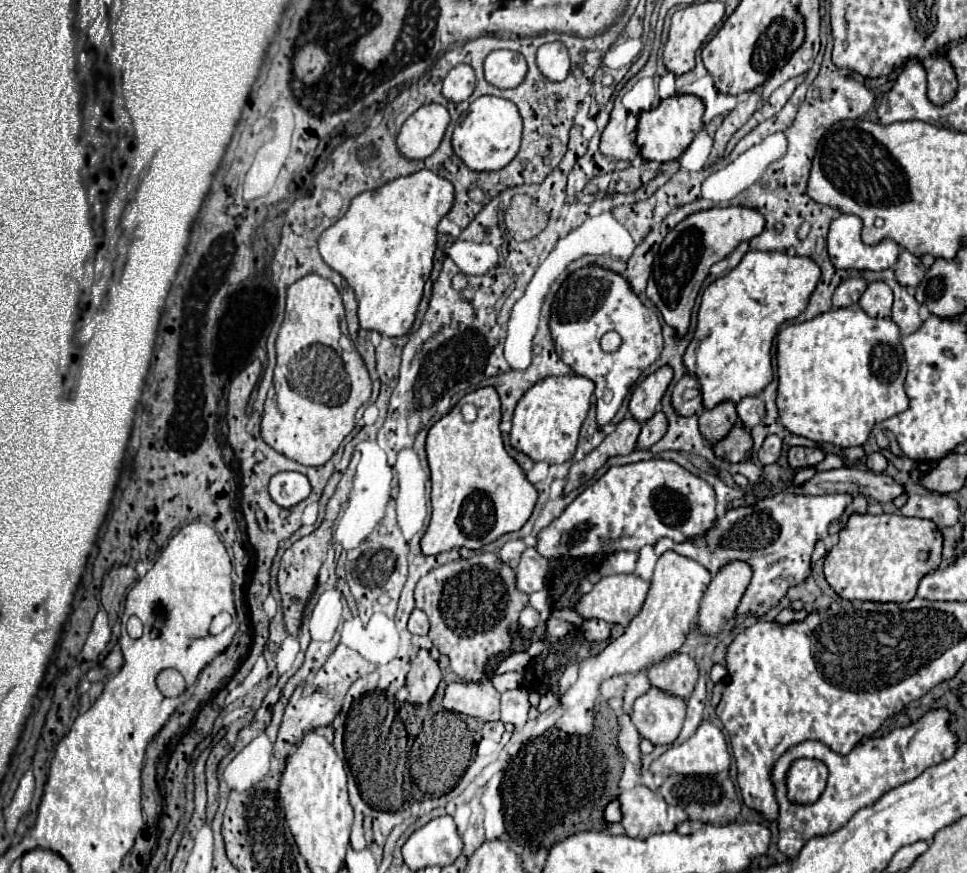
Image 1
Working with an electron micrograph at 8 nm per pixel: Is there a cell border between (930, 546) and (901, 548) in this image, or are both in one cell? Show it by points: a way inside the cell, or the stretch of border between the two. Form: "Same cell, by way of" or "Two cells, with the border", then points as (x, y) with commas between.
Same cell, by way of (914, 544)

